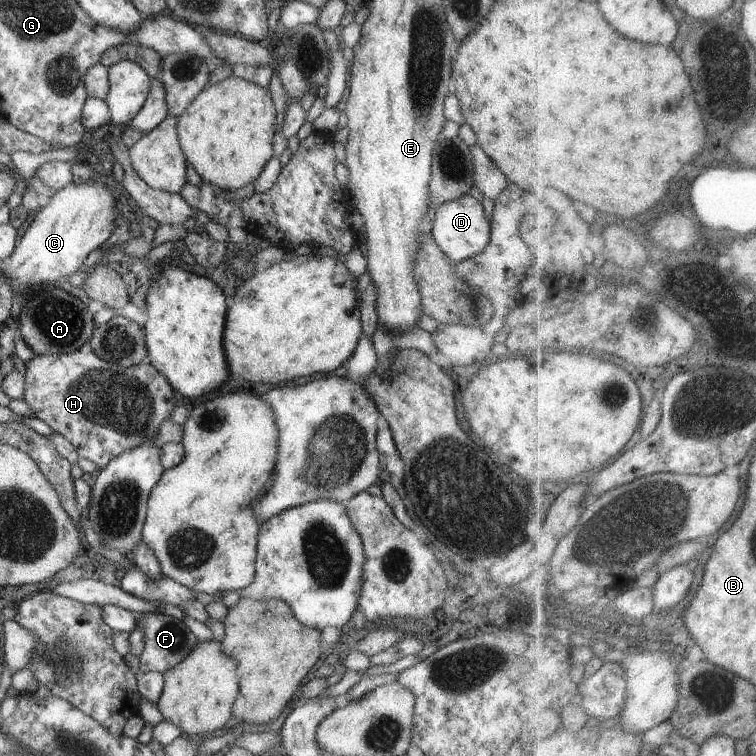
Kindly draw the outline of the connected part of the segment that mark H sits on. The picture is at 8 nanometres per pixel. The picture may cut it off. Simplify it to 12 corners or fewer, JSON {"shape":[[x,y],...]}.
{"shape":[[36,355],[21,398],[101,469],[176,401],[148,361]]}

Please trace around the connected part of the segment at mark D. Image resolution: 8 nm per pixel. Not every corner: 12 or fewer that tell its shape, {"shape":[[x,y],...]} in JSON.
{"shape":[[470,193],[435,210],[430,236],[452,262],[488,246],[491,224]]}

